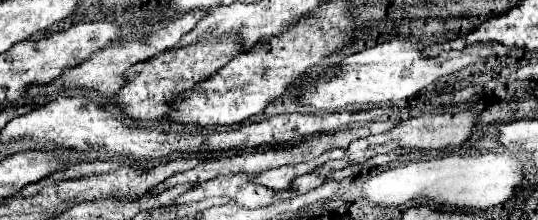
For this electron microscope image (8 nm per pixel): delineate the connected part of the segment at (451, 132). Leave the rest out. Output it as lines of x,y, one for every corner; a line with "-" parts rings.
461,110
457,114
423,114
409,118
401,124
397,124
393,130
377,134
377,136
367,136
355,140
347,150
345,150
345,160
347,164
359,164
365,162
371,156
383,154
383,152
393,152
397,148
417,148
417,150
441,150
447,146
459,146
465,144
475,128
477,122
477,112
473,110

